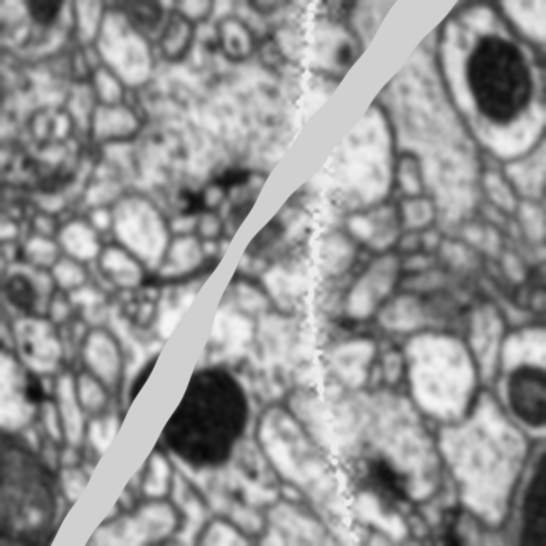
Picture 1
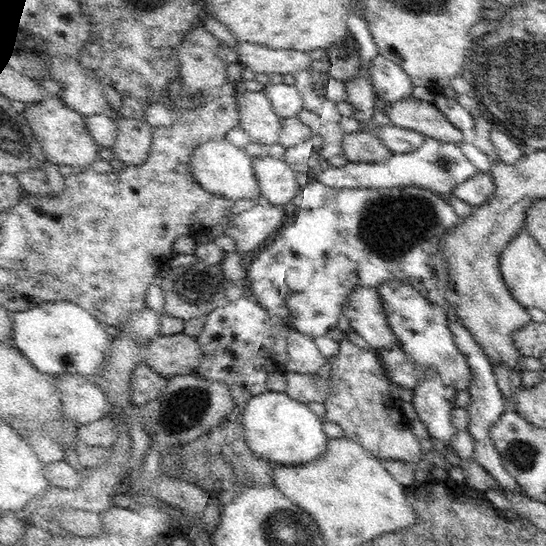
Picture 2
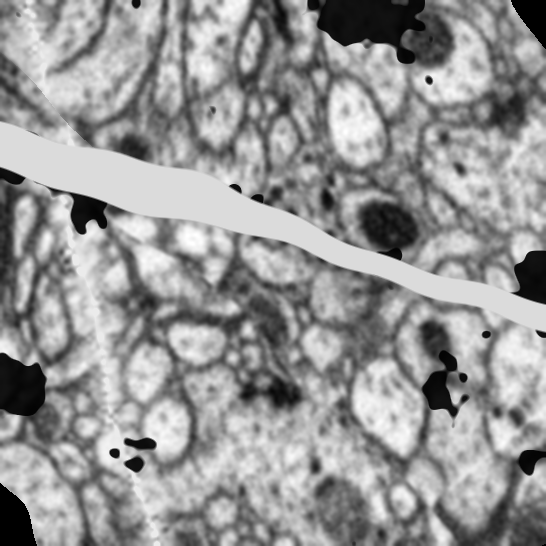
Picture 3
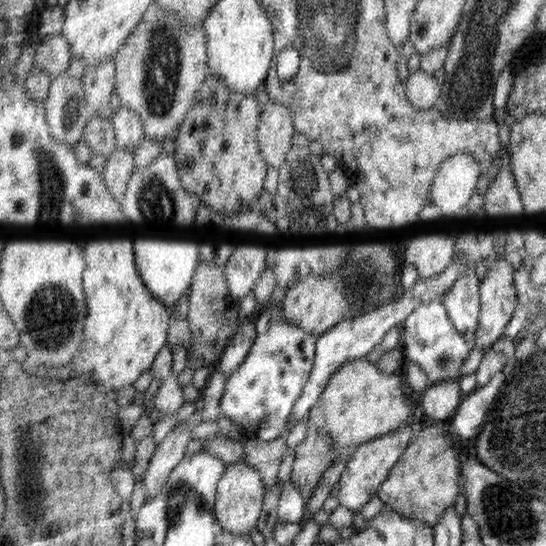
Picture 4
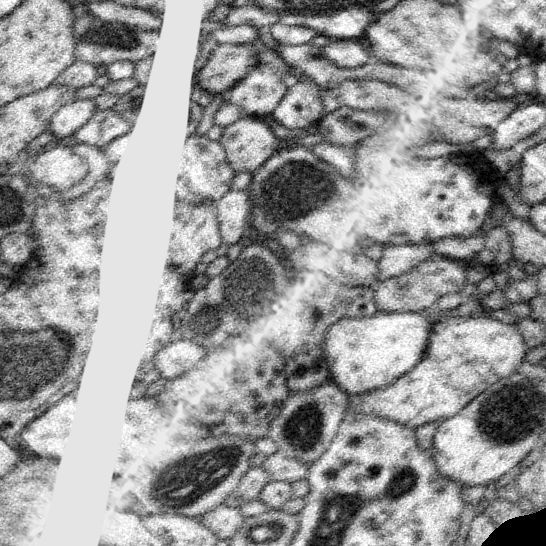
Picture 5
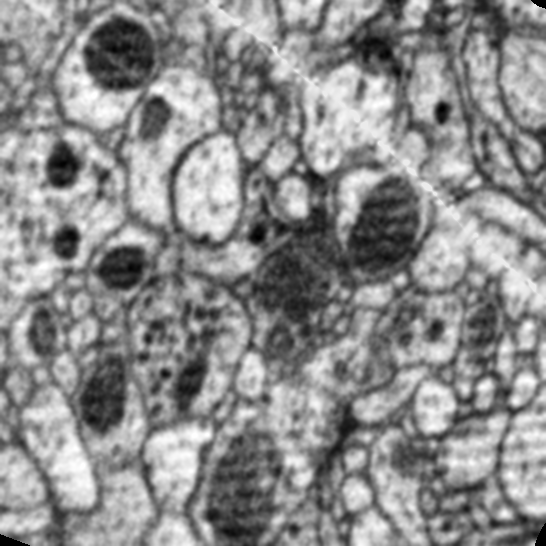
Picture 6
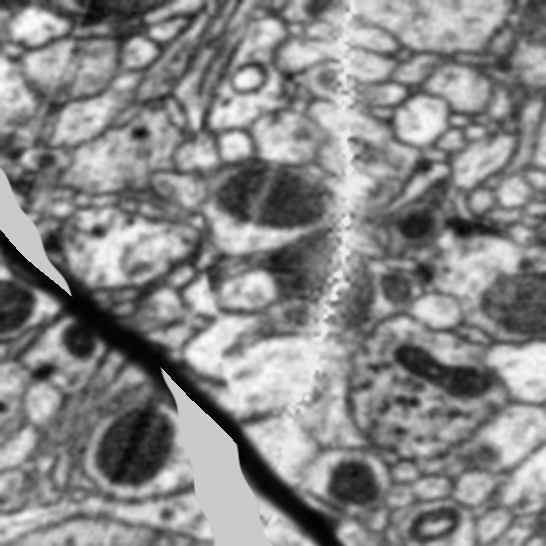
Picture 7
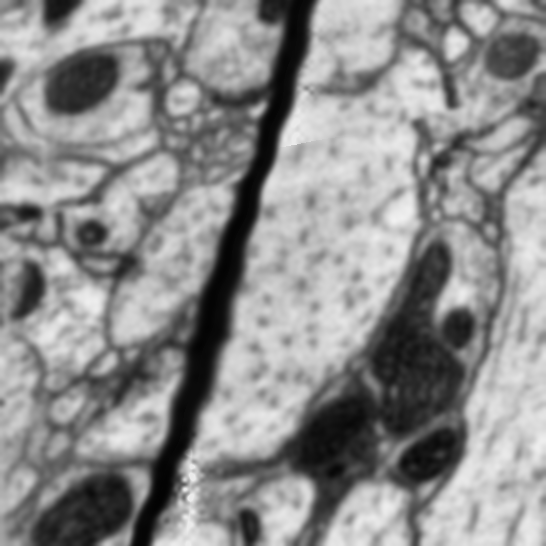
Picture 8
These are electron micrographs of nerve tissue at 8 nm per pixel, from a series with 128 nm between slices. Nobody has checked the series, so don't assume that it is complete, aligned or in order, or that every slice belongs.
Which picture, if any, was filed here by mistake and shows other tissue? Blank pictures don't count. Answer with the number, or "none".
8

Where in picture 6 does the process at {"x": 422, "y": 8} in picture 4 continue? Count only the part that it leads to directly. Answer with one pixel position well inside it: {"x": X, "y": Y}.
{"x": 372, "y": 537}

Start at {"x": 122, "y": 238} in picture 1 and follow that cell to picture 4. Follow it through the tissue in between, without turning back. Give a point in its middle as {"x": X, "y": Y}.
{"x": 457, "y": 179}

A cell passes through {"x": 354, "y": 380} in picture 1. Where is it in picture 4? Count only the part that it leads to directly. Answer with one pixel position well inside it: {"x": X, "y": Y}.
{"x": 251, "y": 261}

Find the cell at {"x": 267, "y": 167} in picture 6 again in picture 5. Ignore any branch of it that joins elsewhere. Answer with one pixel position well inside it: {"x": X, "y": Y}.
{"x": 396, "y": 257}

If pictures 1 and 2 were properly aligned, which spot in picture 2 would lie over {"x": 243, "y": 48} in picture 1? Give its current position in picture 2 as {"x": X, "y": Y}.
{"x": 44, "y": 261}

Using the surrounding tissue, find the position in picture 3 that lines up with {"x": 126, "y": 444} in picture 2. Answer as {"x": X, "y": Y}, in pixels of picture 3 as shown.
{"x": 431, "y": 241}

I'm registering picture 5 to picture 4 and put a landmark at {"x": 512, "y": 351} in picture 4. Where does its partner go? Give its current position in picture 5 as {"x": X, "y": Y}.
{"x": 279, "y": 21}

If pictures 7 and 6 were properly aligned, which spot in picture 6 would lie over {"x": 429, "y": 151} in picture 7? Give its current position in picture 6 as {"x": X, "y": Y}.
{"x": 406, "y": 419}

